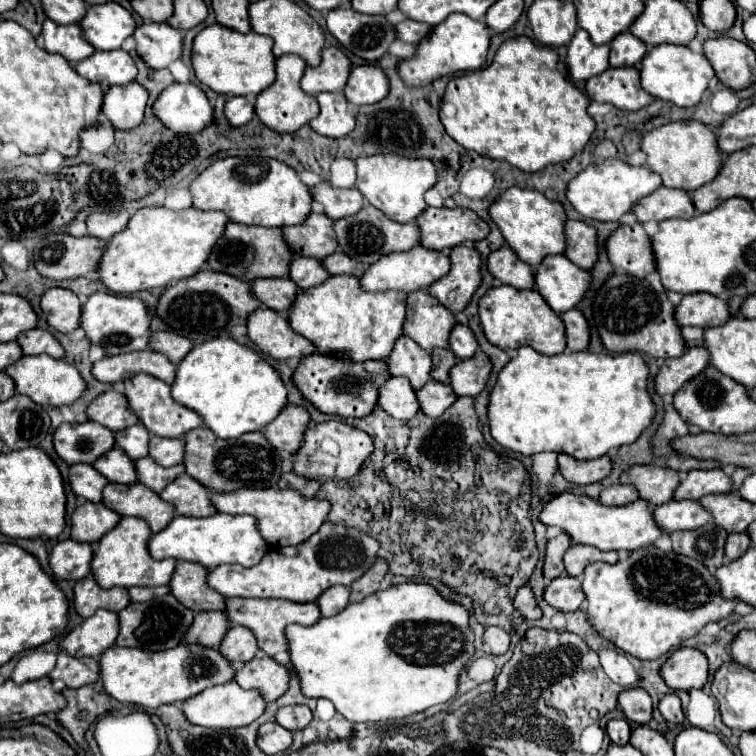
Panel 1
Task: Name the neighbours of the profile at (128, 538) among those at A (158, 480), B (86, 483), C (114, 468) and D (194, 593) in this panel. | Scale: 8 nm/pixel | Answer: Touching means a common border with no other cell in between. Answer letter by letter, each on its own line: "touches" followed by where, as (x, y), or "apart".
A: apart
B: apart
C: apart
D: touches (173, 573)

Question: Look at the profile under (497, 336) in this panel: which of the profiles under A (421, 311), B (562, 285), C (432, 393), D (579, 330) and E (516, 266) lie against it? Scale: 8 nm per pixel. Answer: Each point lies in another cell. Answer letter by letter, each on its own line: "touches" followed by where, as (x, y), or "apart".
A: apart
B: touches (546, 302)
C: apart
D: touches (565, 330)
E: touches (518, 287)

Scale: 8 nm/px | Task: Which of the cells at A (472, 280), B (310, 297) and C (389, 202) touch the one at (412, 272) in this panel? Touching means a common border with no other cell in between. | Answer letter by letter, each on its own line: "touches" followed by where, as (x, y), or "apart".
A: touches (445, 273)
B: touches (378, 290)
C: apart

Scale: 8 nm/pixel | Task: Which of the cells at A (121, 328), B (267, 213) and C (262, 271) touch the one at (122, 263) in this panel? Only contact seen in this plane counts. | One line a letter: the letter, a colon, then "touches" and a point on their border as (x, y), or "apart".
A: touches (121, 294)
B: touches (212, 210)
C: touches (217, 241)

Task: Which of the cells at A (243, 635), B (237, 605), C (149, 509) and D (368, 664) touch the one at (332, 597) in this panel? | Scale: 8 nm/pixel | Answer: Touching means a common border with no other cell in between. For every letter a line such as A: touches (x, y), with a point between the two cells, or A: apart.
A: apart
B: touches (319, 608)
C: apart
D: touches (337, 613)

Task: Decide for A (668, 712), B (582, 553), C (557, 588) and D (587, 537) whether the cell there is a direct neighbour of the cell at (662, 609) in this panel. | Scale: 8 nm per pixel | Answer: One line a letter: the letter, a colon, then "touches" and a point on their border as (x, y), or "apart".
A: apart
B: touches (597, 561)
C: touches (581, 587)
D: touches (642, 547)

